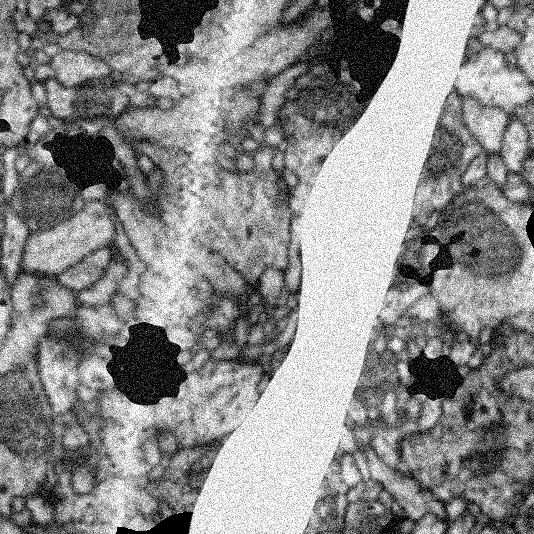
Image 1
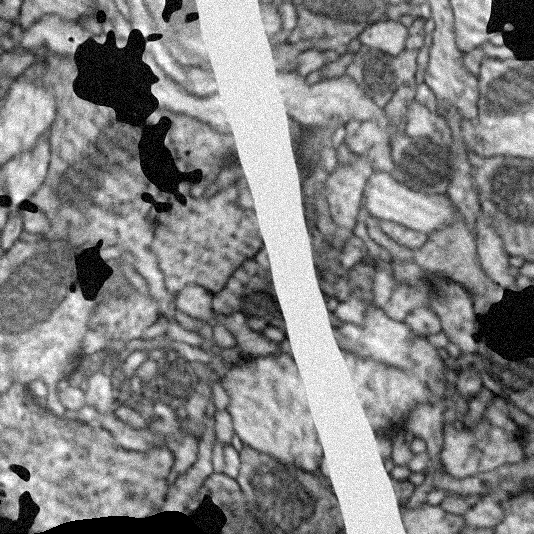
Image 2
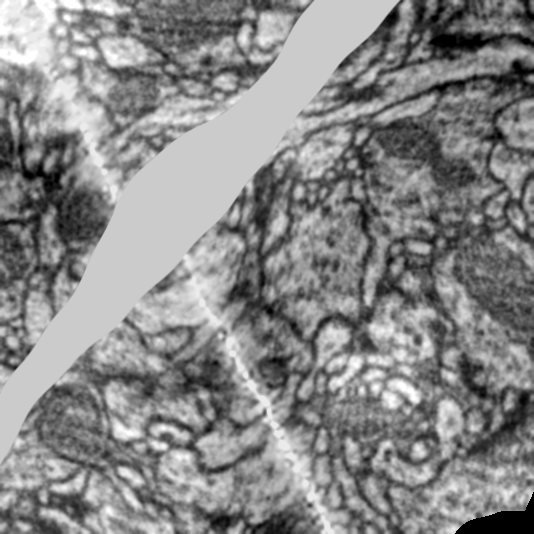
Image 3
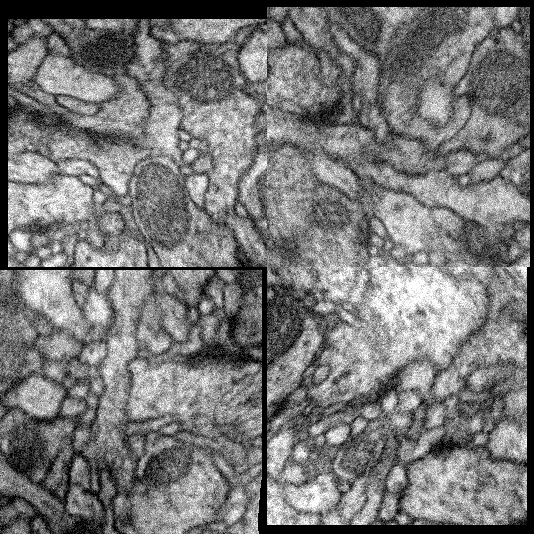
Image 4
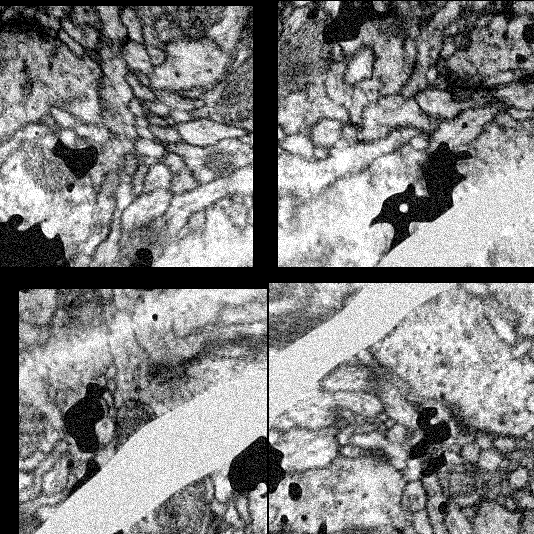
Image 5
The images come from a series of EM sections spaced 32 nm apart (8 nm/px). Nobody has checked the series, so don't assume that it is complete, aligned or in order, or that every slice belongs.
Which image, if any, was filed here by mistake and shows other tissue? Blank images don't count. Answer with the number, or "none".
none

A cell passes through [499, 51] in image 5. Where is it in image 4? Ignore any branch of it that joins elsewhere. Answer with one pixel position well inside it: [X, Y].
[291, 83]

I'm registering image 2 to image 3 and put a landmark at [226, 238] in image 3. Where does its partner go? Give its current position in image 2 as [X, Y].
[348, 168]

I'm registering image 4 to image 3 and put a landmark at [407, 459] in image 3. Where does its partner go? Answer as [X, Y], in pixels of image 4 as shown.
[305, 485]

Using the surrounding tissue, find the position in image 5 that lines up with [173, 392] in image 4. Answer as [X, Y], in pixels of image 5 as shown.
[51, 73]

